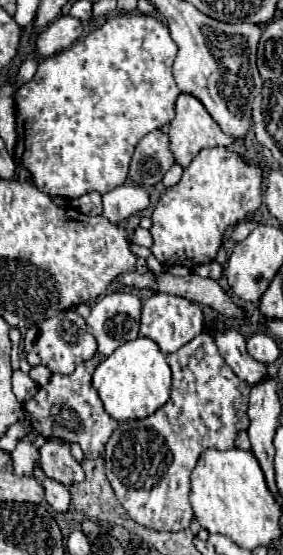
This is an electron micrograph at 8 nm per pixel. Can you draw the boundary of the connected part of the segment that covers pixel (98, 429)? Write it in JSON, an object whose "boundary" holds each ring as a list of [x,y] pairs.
{"boundary":[[[92,358],[88,362],[78,364],[78,368],[70,376],[52,376],[46,386],[38,390],[38,394],[24,404],[24,408],[32,414],[36,430],[44,438],[60,438],[64,442],[78,442],[86,458],[98,458],[104,452],[106,442],[110,440],[118,422],[110,418],[98,398],[96,388],[92,386],[92,374],[98,366],[98,360]]]}

